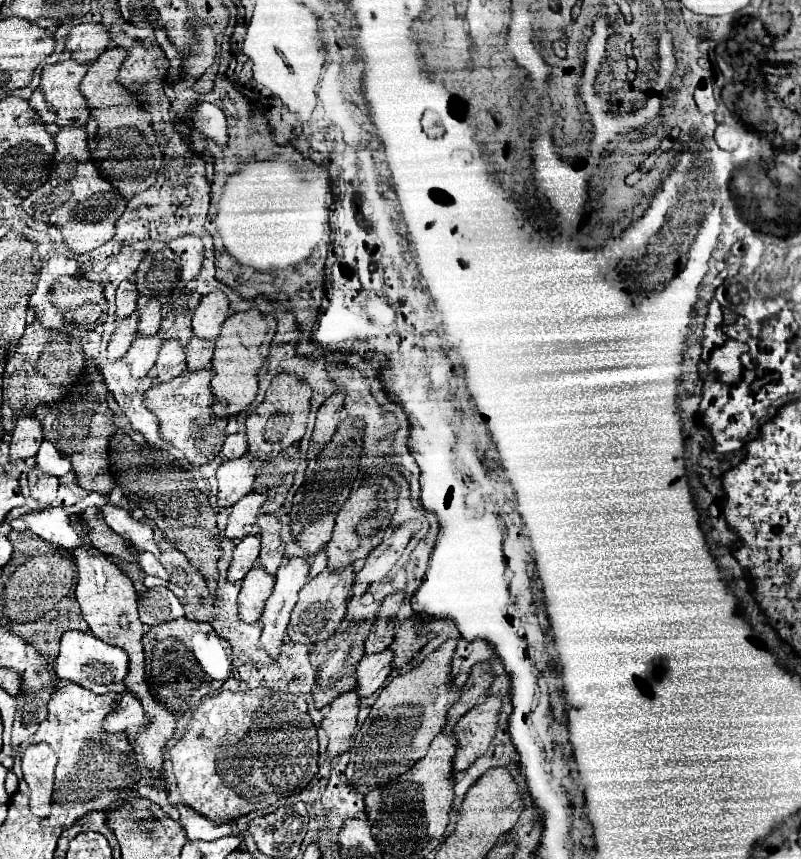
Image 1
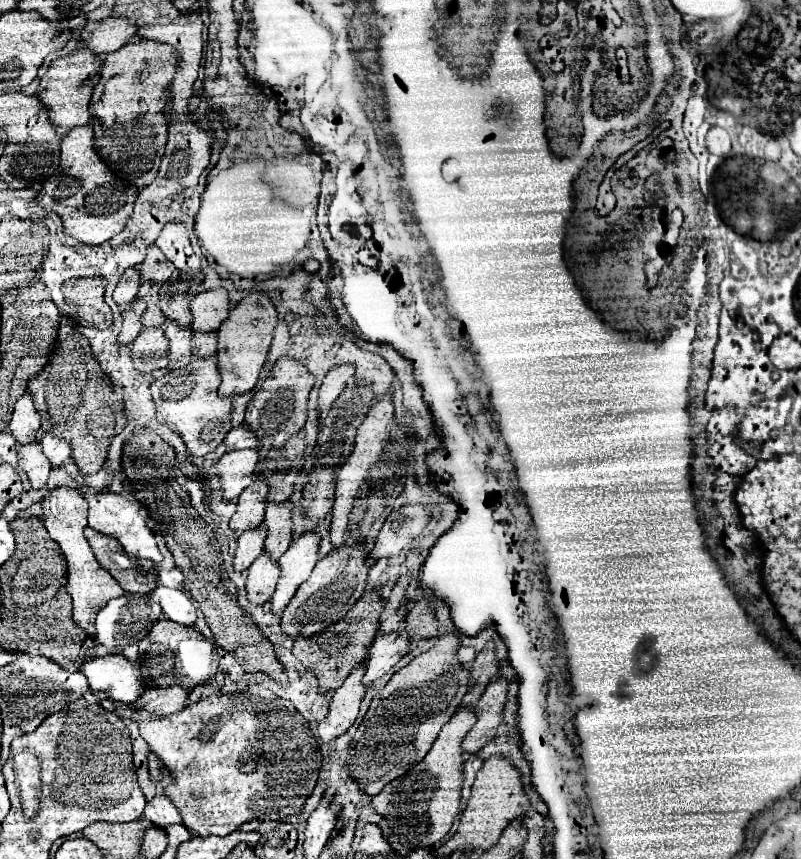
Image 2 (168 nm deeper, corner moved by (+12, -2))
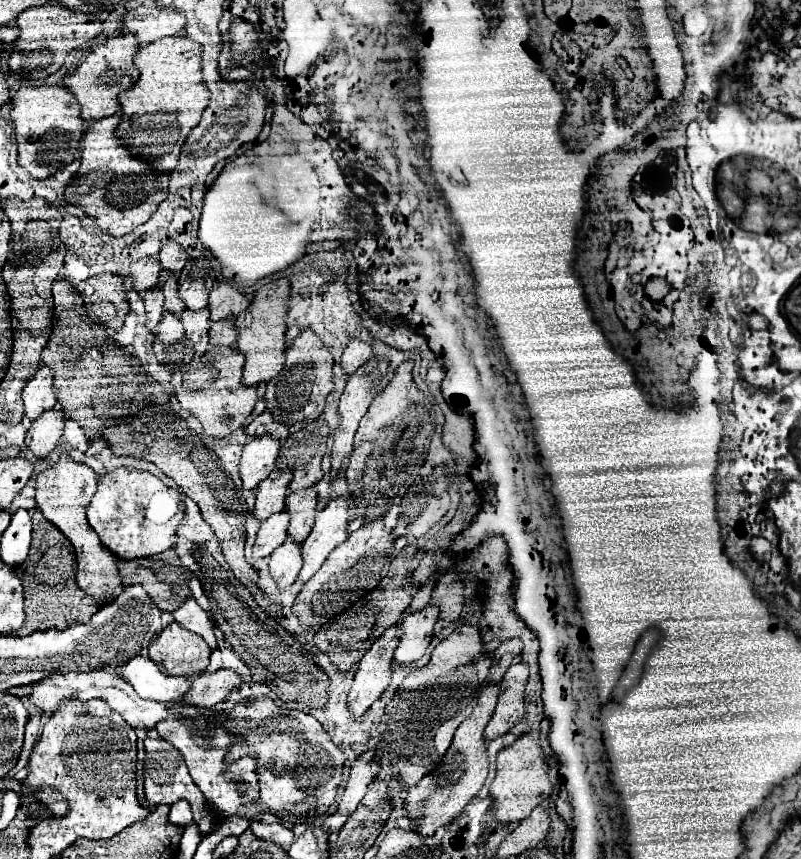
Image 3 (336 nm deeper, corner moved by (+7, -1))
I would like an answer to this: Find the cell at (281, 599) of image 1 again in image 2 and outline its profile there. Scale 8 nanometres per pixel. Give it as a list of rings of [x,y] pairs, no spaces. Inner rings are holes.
[[[312,529],[300,535],[298,539],[294,539],[290,549],[278,559],[282,567],[282,575],[270,599],[272,611],[276,615],[280,615],[280,611],[286,609],[296,589],[310,577],[314,565],[320,561],[318,551],[320,551],[320,535],[316,533],[316,529]]]

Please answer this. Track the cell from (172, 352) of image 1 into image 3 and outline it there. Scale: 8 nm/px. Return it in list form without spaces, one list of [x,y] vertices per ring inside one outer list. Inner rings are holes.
[[[185,310],[181,314],[181,324],[185,328],[187,340],[191,340],[195,352],[205,354],[207,352],[207,332],[209,332],[209,310],[201,310],[201,312],[189,312]]]

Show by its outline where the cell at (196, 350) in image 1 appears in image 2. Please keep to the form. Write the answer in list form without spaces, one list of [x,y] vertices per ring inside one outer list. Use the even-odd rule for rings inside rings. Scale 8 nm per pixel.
[[[214,331],[212,333],[194,333],[194,337],[192,337],[192,353],[196,357],[206,357],[206,359],[214,357],[216,345],[218,345],[218,341],[216,341]]]

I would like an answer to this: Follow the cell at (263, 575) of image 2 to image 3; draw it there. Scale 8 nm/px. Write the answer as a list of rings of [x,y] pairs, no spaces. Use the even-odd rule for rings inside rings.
[[[285,540],[271,556],[269,556],[269,574],[275,580],[279,590],[289,588],[297,580],[297,572],[301,570],[301,552],[299,544],[293,540]]]

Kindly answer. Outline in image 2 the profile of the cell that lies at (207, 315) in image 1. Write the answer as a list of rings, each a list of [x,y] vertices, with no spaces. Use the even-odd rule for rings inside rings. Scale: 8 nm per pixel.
[[[212,289],[204,291],[194,297],[192,301],[192,329],[196,333],[210,333],[218,331],[222,321],[226,321],[230,313],[230,299],[226,289]]]

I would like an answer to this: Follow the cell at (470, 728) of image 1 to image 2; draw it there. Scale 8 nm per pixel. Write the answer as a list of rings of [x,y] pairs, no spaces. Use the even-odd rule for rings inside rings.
[[[496,677],[486,693],[480,697],[480,703],[476,705],[476,725],[470,729],[470,733],[464,739],[464,751],[466,753],[476,753],[480,751],[488,741],[494,739],[496,729],[502,721],[502,711],[506,705],[506,697],[508,697],[508,685],[510,681],[506,677]]]

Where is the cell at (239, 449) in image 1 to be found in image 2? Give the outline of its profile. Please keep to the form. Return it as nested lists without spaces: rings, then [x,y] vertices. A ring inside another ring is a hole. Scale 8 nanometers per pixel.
[[[240,425],[240,427],[234,427],[226,441],[228,449],[246,449],[246,447],[258,447],[258,437],[252,433],[252,429],[248,425]]]

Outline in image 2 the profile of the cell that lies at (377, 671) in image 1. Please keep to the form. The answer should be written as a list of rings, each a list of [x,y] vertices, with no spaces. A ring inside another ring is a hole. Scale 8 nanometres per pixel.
[[[392,631],[388,635],[376,635],[370,655],[368,655],[368,669],[362,679],[364,685],[374,683],[382,675],[386,675],[404,655],[410,651],[410,637],[406,631]]]

